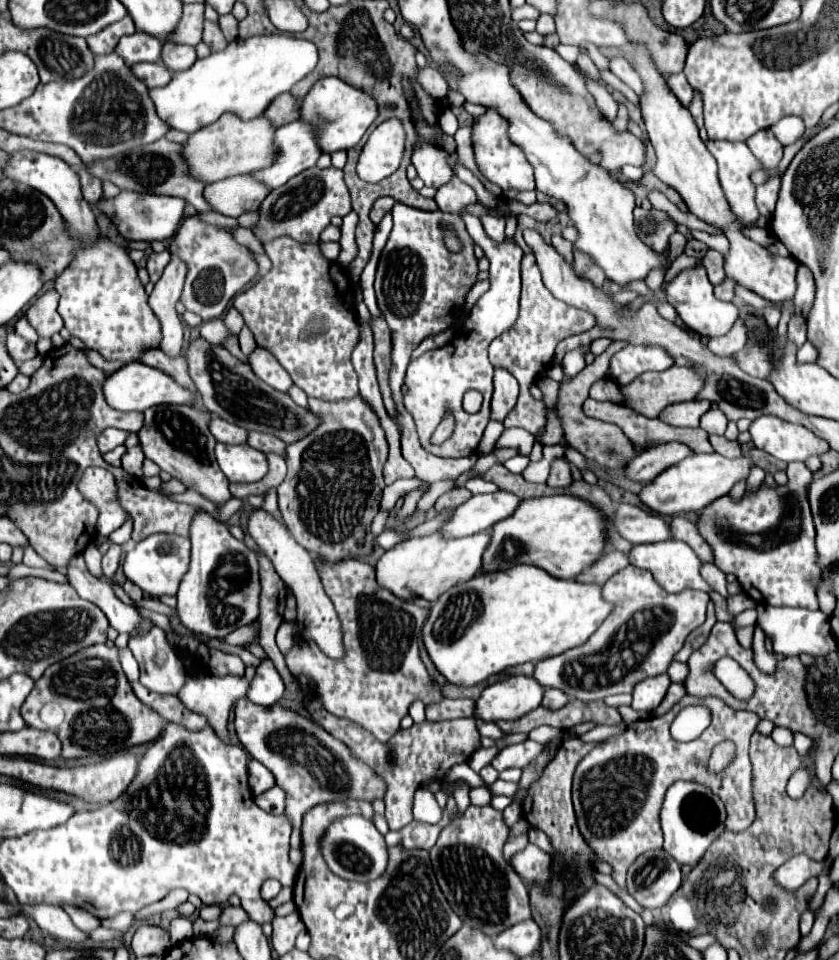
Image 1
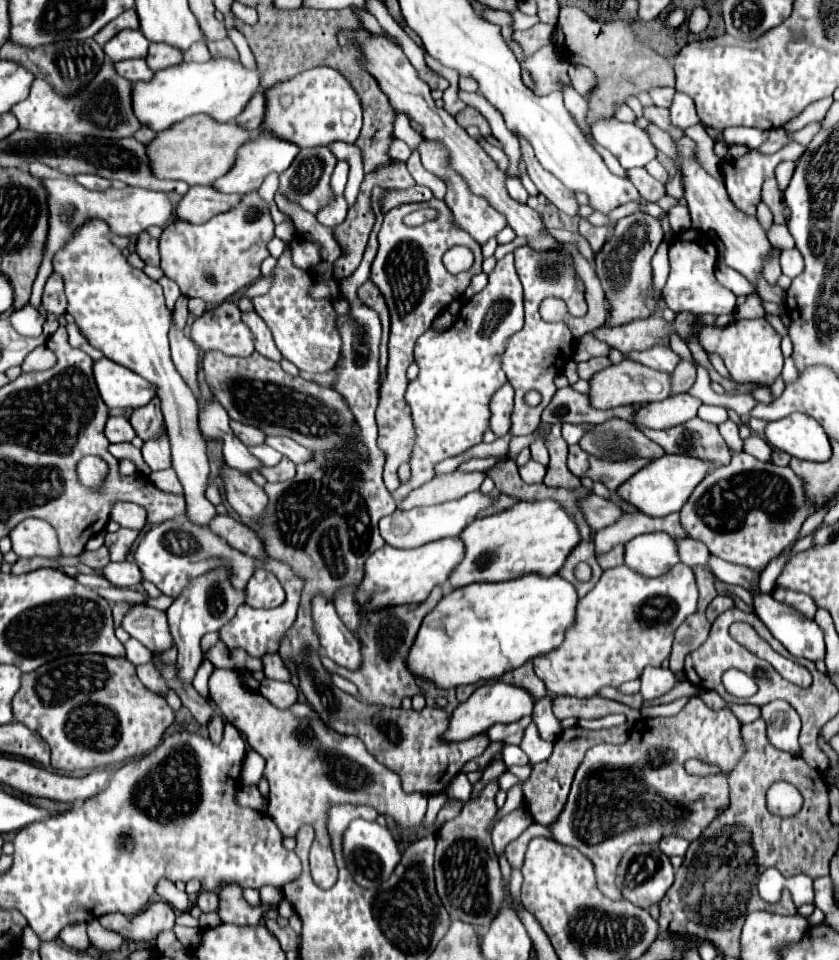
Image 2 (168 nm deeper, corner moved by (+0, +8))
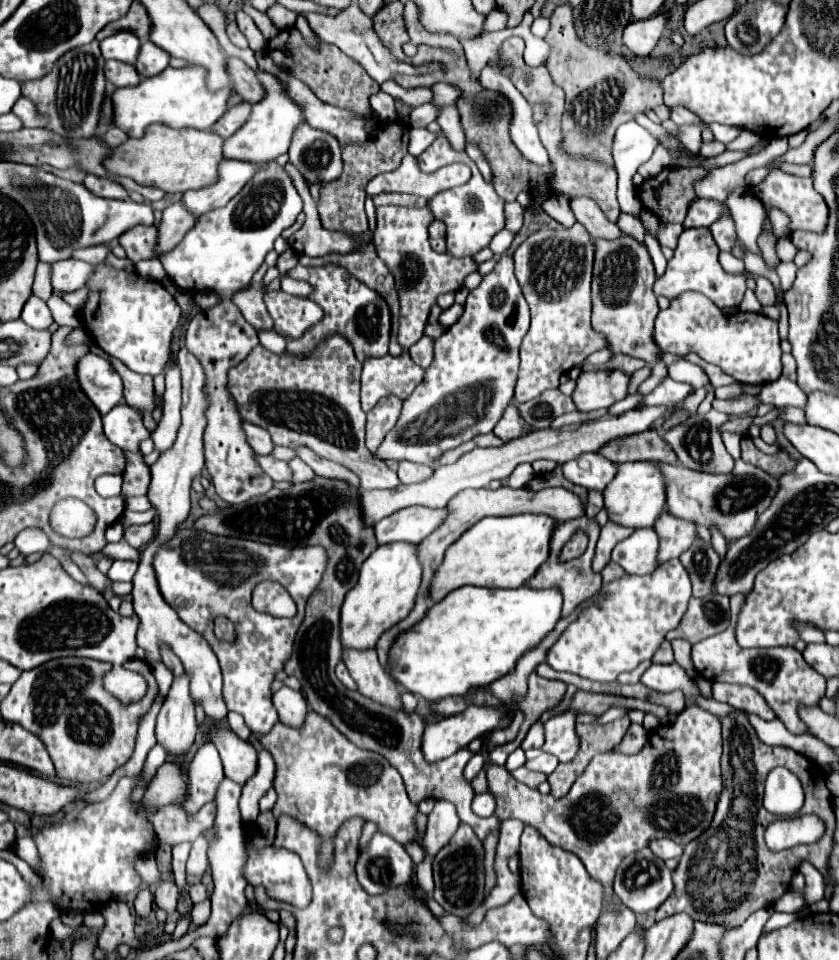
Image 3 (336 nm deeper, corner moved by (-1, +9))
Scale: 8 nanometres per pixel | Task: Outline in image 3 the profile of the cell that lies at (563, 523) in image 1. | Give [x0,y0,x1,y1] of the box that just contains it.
[428,514,554,602]

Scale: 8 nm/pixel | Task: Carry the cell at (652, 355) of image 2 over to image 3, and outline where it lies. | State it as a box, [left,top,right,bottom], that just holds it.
[670,360,710,388]

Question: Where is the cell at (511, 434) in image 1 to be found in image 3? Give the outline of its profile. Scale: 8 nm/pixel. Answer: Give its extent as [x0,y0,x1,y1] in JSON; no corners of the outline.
[506,464,534,488]

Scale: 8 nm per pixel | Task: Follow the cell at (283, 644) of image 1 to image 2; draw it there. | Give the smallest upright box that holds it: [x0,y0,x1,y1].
[259,677,297,707]

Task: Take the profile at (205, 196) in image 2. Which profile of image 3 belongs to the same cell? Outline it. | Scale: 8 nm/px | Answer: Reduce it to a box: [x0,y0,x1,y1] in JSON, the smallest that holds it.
[154,202,196,258]

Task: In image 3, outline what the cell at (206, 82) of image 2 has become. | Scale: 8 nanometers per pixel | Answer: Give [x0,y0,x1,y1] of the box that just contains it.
[112,66,230,138]

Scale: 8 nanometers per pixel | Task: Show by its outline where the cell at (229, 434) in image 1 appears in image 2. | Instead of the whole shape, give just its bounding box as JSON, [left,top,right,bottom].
[231,421,265,447]

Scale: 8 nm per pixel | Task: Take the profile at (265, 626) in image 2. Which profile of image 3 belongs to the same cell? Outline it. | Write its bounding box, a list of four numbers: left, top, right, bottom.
[154,528,326,736]

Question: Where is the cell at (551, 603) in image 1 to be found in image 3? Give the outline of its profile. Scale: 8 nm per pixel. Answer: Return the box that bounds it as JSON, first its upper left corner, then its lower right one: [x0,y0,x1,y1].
[388,586,562,702]

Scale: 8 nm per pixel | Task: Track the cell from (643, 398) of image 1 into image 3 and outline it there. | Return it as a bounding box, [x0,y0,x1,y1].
[572,370,628,412]

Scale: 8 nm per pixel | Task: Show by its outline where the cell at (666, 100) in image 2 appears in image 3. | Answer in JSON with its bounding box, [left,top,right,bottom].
[672,108,704,126]

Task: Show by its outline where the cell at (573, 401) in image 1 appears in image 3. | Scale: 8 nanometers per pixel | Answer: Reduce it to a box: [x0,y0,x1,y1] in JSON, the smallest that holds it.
[600,430,678,464]

